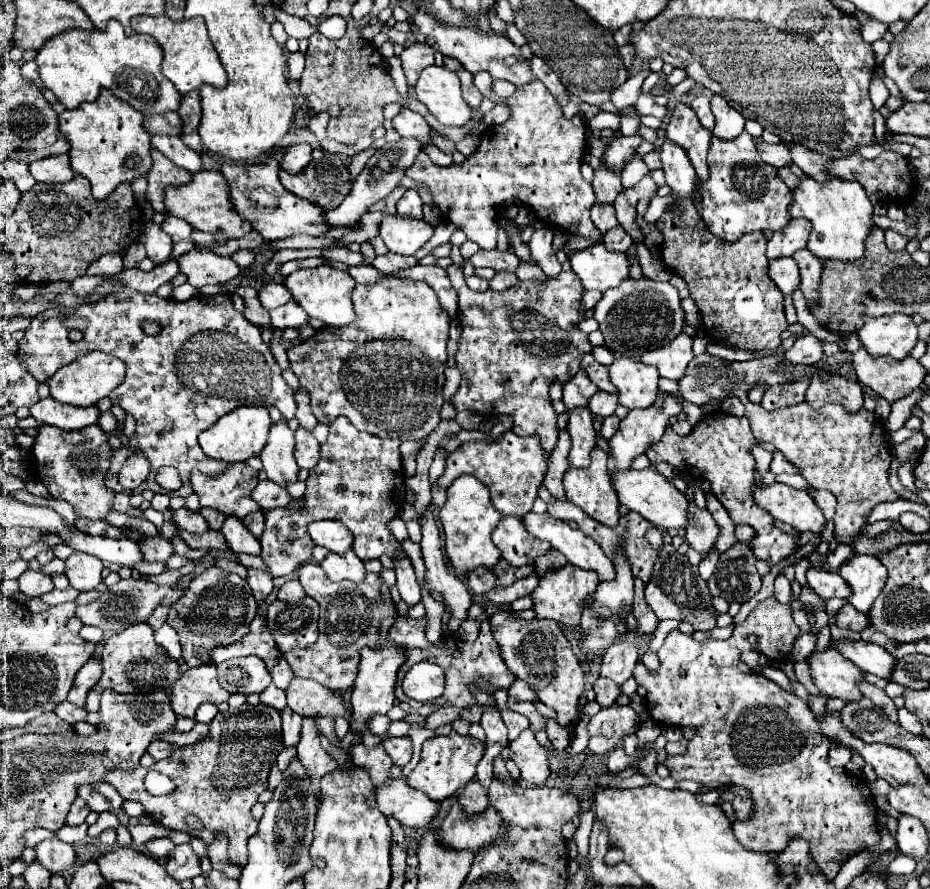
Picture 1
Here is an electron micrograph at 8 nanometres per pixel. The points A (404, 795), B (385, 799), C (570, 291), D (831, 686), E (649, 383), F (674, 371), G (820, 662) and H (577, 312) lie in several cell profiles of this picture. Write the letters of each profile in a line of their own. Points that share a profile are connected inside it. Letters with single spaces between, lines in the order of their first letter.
A B
C H
D G
E
F

